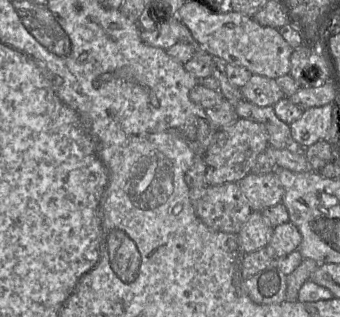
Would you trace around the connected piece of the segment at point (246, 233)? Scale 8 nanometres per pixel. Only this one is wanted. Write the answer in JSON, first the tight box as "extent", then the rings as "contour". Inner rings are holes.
{"extent":[238,211,273,254],"contour":[[[252,211],[238,233],[240,246],[245,254],[266,247],[273,229],[259,211]]]}

